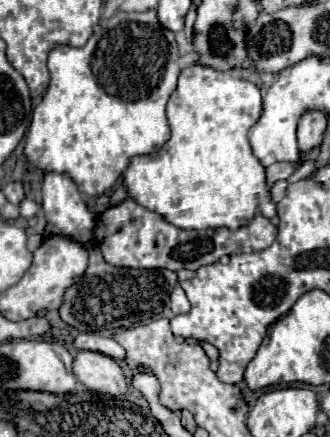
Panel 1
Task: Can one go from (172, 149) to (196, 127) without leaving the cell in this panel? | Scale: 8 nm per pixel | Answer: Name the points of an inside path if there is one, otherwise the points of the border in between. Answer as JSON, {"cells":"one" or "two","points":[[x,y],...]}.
{"cells":"one","points":[[191,147]]}

